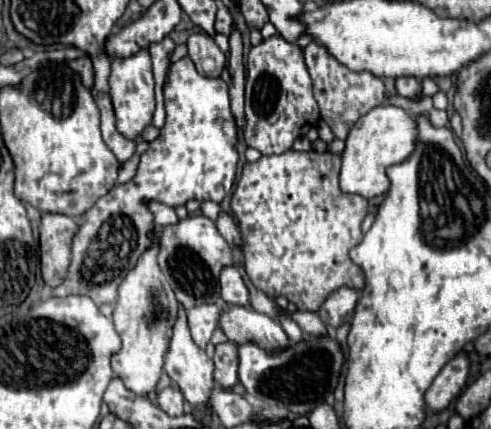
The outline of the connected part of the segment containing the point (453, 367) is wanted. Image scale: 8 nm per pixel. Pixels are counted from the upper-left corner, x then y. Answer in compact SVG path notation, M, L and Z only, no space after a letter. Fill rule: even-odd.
M460 351L452 361L444 365L440 375L434 379L430 389L426 391L426 405L432 411L442 411L450 405L454 397L460 395L460 391L466 385L470 373L470 359L464 351Z

